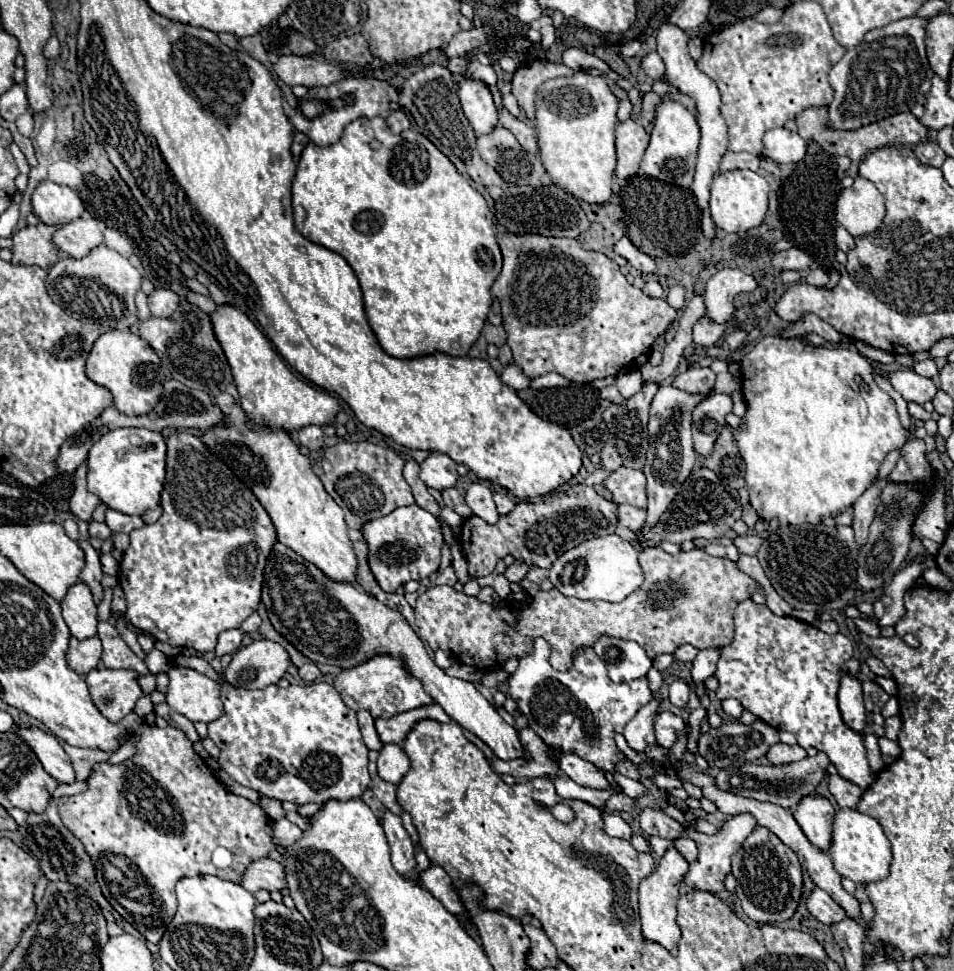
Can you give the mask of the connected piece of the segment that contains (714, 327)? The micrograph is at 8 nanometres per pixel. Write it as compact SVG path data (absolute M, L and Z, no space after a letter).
M699 319L695 325L693 325L693 341L697 345L703 345L703 347L711 347L715 345L721 335L725 333L727 329L727 323L723 325L717 325L717 323L709 323L709 319Z

